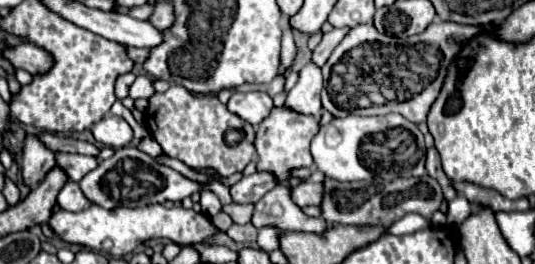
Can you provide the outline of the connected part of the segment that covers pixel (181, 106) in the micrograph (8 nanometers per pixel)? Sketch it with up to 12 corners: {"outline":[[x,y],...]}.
{"outline":[[153,93],[145,125],[167,157],[229,177],[255,129],[217,95]]}

